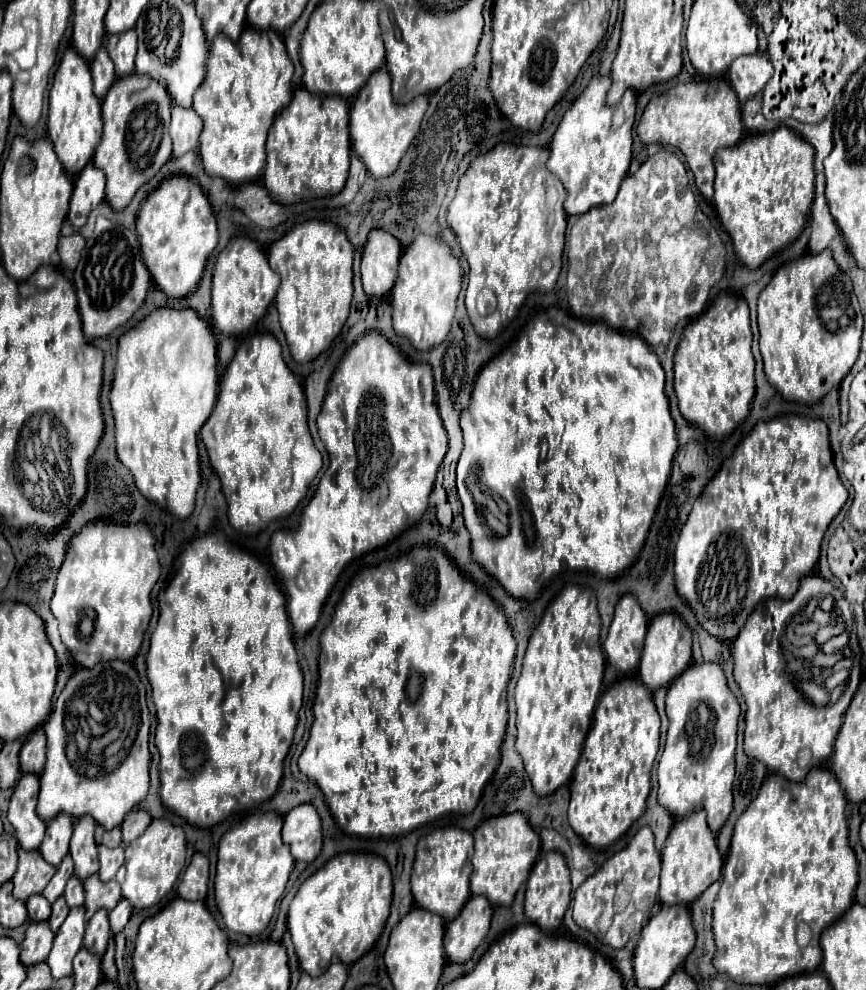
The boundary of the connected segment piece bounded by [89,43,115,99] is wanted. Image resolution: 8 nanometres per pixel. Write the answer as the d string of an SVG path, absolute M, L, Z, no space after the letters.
M103 43L103 47L99 47L99 51L95 53L95 57L89 61L91 73L93 73L93 87L95 87L95 95L99 99L105 97L107 89L111 87L111 83L115 81L115 71L113 71L113 63L107 55L107 47Z

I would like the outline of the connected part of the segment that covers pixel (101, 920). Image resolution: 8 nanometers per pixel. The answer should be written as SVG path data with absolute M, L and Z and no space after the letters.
M95 911L95 915L87 921L83 945L89 951L95 951L95 953L103 955L105 947L107 947L107 941L109 941L109 935L111 935L111 929L109 929L107 911Z

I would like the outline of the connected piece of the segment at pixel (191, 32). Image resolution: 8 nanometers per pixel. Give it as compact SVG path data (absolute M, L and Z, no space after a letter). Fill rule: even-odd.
M181 3L175 7L177 7L177 13L181 17L181 39L177 43L175 57L165 57L163 41L155 41L155 35L151 33L155 29L149 27L147 17L141 17L137 21L137 27L135 27L135 31L139 33L139 49L137 49L137 57L135 57L135 71L141 75L151 75L155 81L163 83L175 105L191 107L193 93L197 91L197 87L205 79L203 73L205 73L205 59L207 59L207 39L205 39L205 33L201 29L201 19L195 13L195 5ZM147 31L149 31L149 35L147 35Z

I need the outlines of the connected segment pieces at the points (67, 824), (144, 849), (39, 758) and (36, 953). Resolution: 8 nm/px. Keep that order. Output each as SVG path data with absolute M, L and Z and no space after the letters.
M59 813L47 823L45 839L39 847L43 859L51 865L59 865L69 851L69 839L73 833L73 819L67 813Z
M153 819L151 825L145 829L145 833L135 841L131 841L125 849L125 865L123 865L125 873L121 873L125 877L123 883L119 883L123 897L129 899L129 903L135 909L145 909L159 903L169 893L183 865L185 865L183 829L173 825L169 819Z
M37 727L33 733L27 735L23 747L21 747L21 771L23 773L35 773L39 775L45 765L45 733L41 727Z
M31 923L27 927L25 941L21 945L21 963L23 965L35 965L47 959L53 943L53 931L49 929L49 923Z

